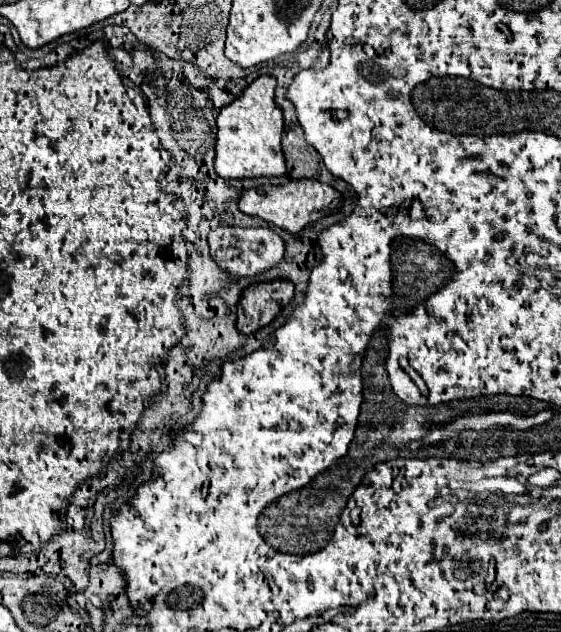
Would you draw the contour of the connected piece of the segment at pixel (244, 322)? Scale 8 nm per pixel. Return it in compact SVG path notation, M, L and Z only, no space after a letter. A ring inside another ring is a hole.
M286 280L246 288L238 302L238 330L242 334L258 332L260 328L268 326L292 300L294 286Z

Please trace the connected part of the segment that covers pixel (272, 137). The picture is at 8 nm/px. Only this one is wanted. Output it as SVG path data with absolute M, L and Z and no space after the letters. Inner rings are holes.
M260 76L254 80L242 94L220 110L218 124L218 142L216 142L216 172L222 178L244 180L260 176L284 176L286 160L282 152L282 130L284 116L282 108L274 100L276 80L272 76Z

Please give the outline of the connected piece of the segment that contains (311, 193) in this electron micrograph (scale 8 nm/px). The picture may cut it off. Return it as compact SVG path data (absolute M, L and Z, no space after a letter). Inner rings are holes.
M300 180L300 182L290 182L282 188L278 186L264 186L258 190L248 190L242 194L238 206L244 214L248 216L256 216L262 218L290 234L300 234L308 224L328 216L328 212L332 212L328 206L332 202L340 202L340 192L336 192L332 186L316 182L316 180Z

